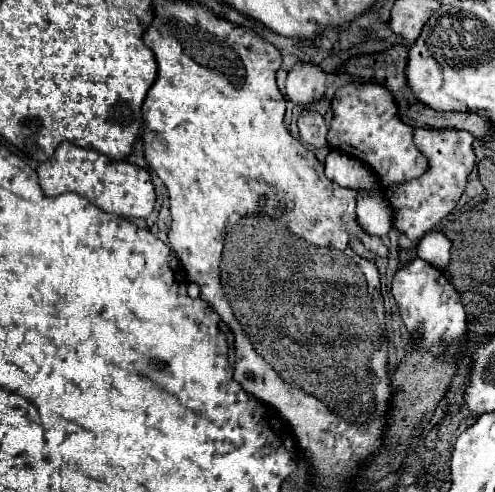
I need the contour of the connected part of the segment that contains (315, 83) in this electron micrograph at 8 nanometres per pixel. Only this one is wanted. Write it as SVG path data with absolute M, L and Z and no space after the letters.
M296 65L288 73L286 95L294 105L310 107L322 101L326 93L326 75L316 65Z

